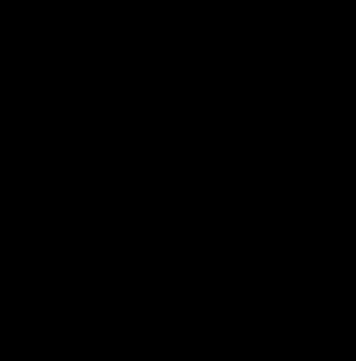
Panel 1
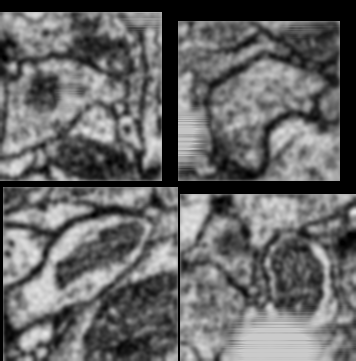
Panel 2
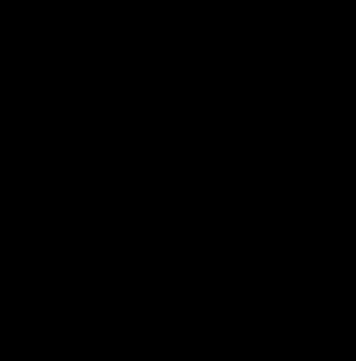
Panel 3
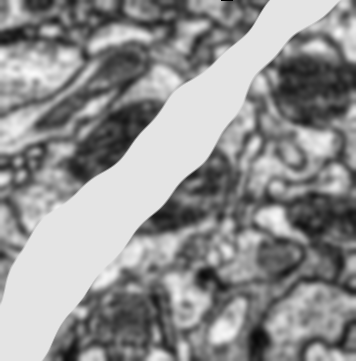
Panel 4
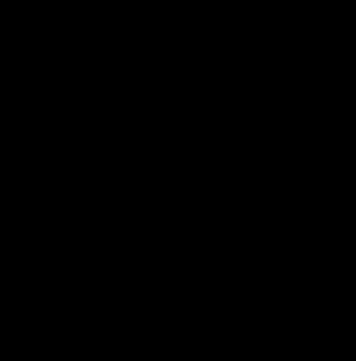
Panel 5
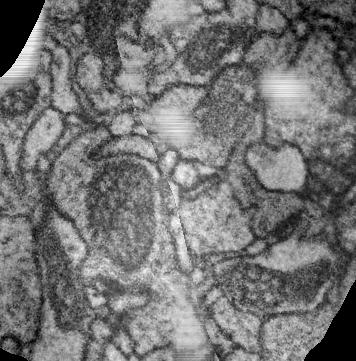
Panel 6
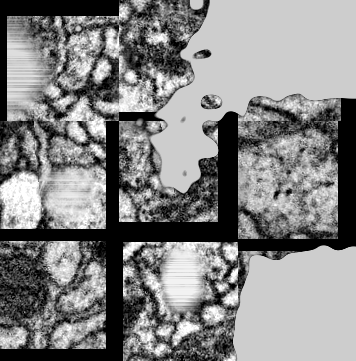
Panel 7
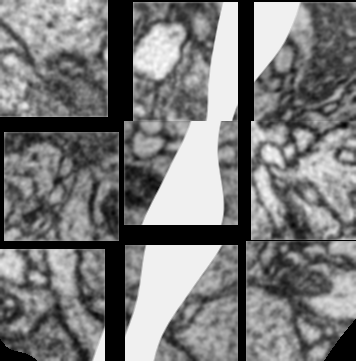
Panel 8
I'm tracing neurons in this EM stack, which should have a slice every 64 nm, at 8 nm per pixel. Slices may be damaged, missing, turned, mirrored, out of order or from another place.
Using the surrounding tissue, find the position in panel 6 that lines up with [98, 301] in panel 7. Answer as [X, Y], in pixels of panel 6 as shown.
[83, 96]

